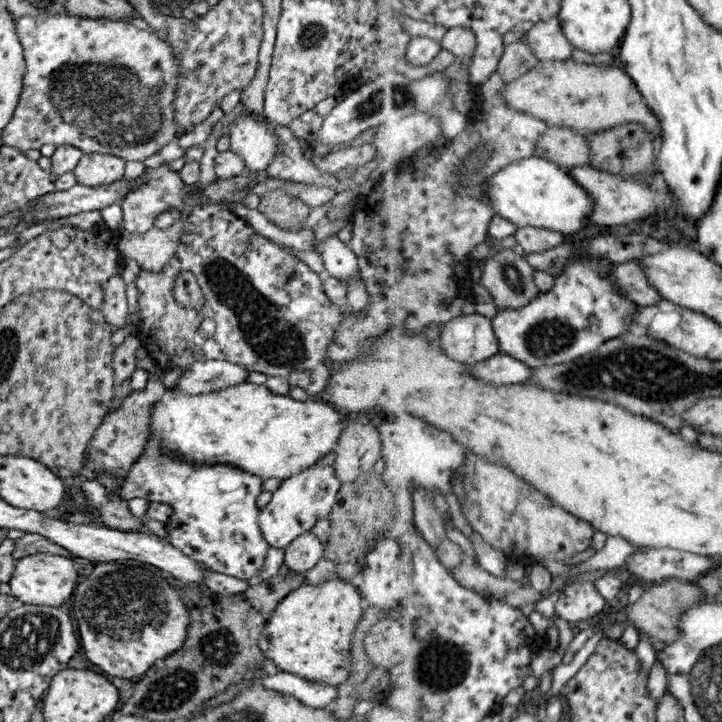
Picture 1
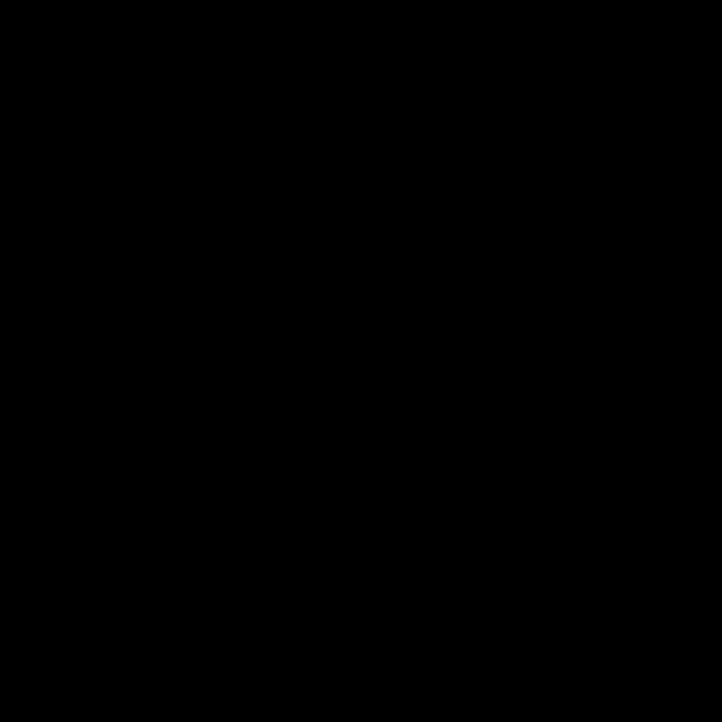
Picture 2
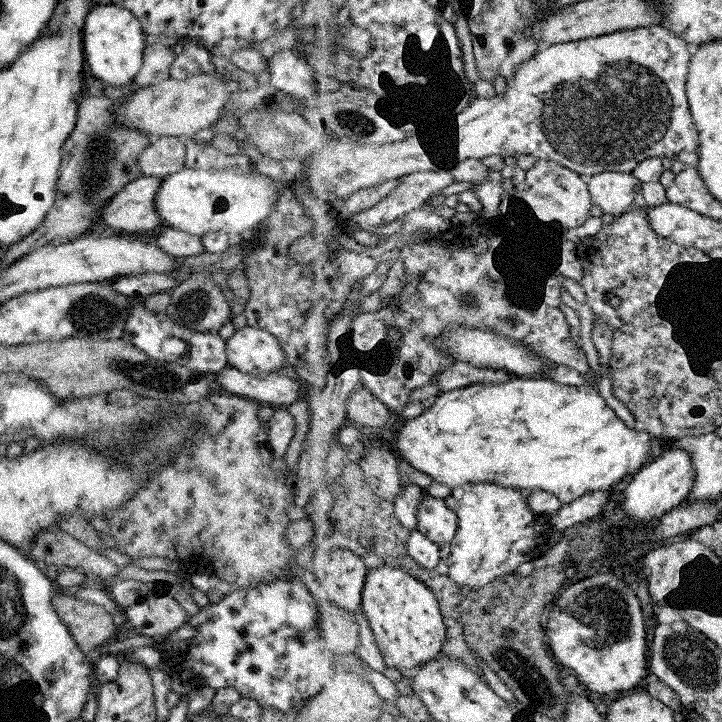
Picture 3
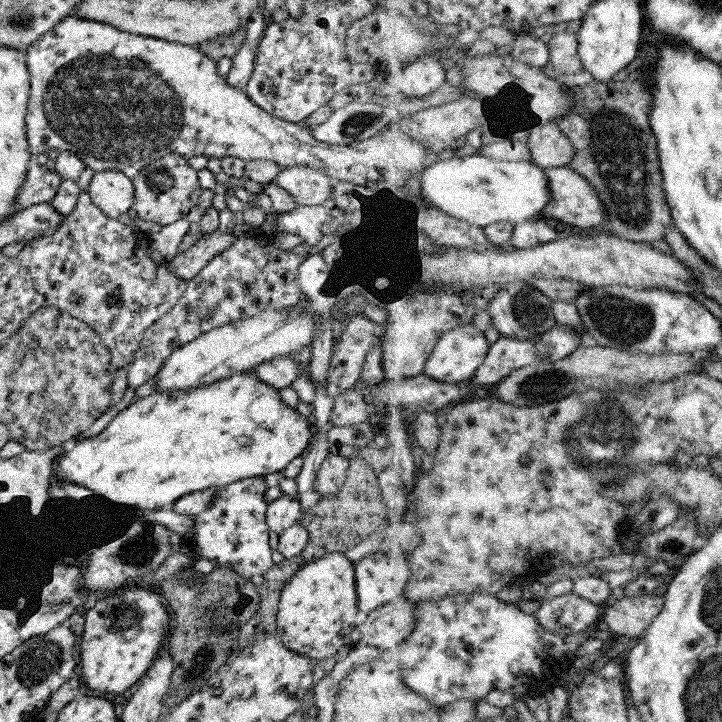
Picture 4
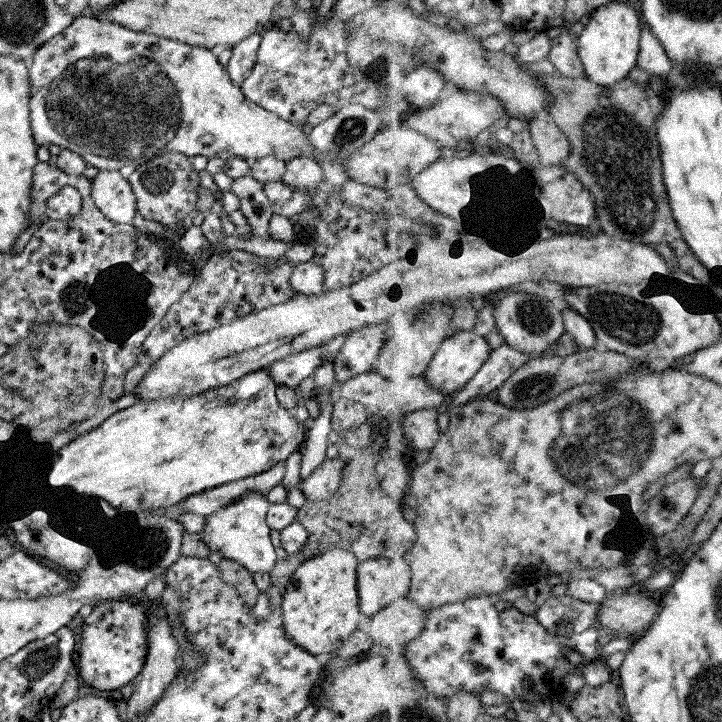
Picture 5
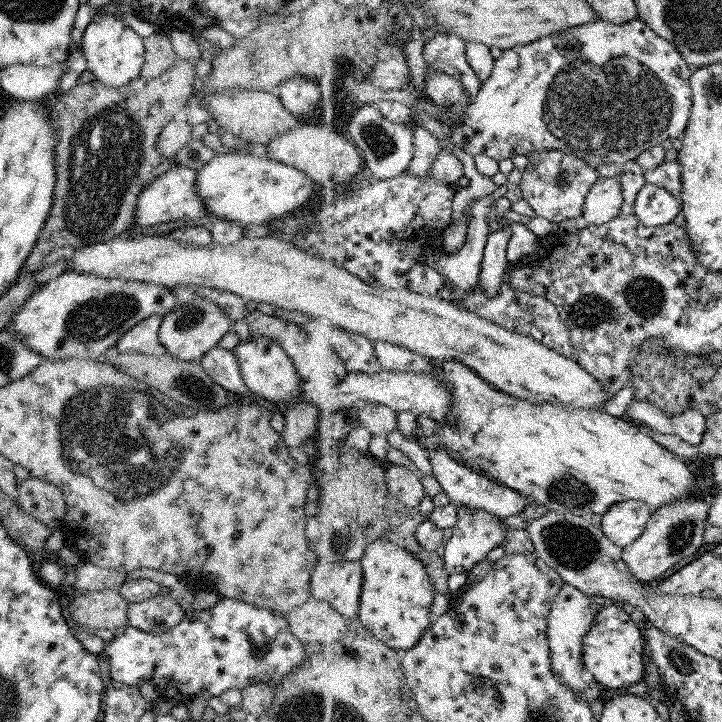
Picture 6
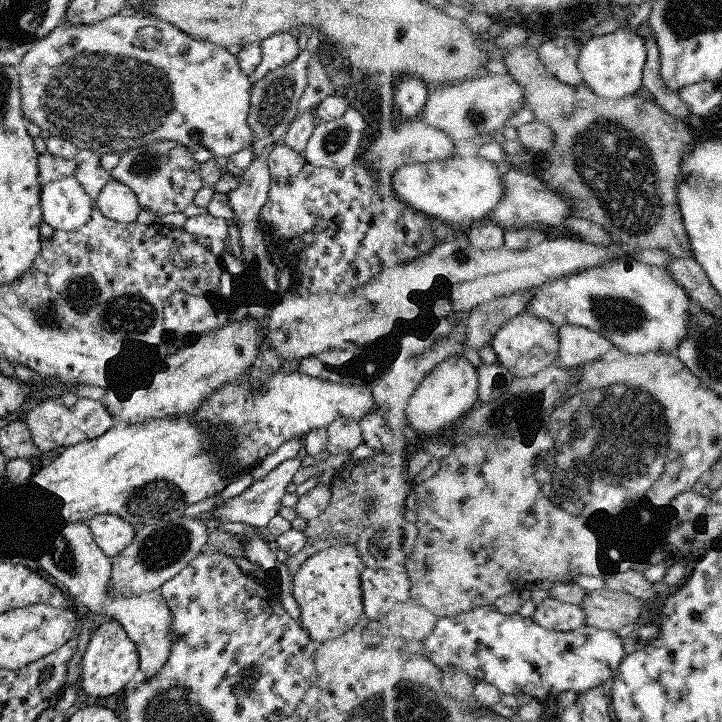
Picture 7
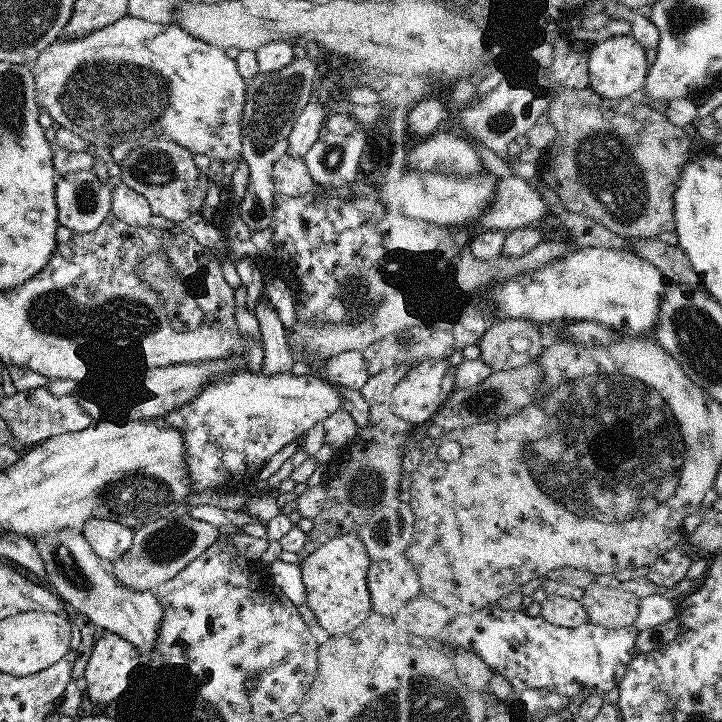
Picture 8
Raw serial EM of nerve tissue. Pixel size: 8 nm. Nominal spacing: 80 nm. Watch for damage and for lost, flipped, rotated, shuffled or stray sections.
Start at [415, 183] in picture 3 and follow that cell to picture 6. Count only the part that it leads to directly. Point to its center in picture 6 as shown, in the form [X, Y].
[426, 148]

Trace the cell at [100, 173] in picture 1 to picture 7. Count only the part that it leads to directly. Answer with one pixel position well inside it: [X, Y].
[116, 202]

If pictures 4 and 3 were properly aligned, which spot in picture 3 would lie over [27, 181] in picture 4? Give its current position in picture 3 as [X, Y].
[691, 185]

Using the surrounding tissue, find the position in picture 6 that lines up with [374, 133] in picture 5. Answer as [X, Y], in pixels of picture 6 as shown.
[347, 133]

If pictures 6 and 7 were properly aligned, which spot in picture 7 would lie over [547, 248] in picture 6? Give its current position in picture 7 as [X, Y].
[172, 243]

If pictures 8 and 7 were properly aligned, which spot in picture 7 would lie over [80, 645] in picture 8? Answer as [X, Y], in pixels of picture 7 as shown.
[78, 636]

